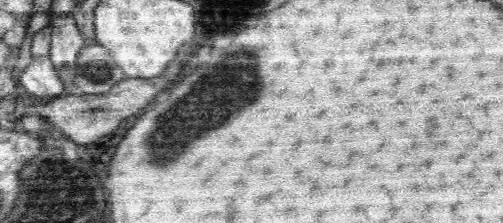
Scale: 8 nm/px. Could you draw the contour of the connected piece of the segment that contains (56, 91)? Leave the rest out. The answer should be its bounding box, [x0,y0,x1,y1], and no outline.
[20,61,65,100]

